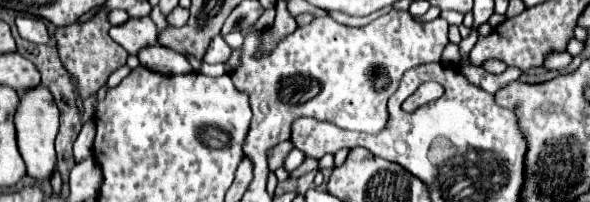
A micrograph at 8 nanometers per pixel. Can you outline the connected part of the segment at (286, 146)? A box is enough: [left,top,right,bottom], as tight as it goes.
[270,140,294,172]

